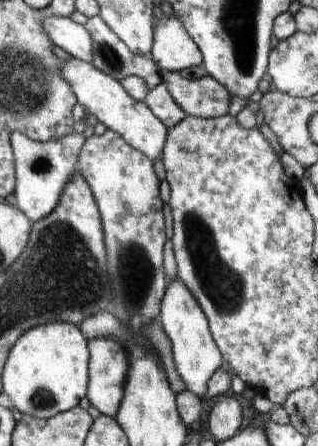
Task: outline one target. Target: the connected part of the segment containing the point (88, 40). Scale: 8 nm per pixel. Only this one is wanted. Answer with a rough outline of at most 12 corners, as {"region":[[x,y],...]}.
{"region":[[46,17],[54,45],[92,64],[92,37],[68,17]]}

